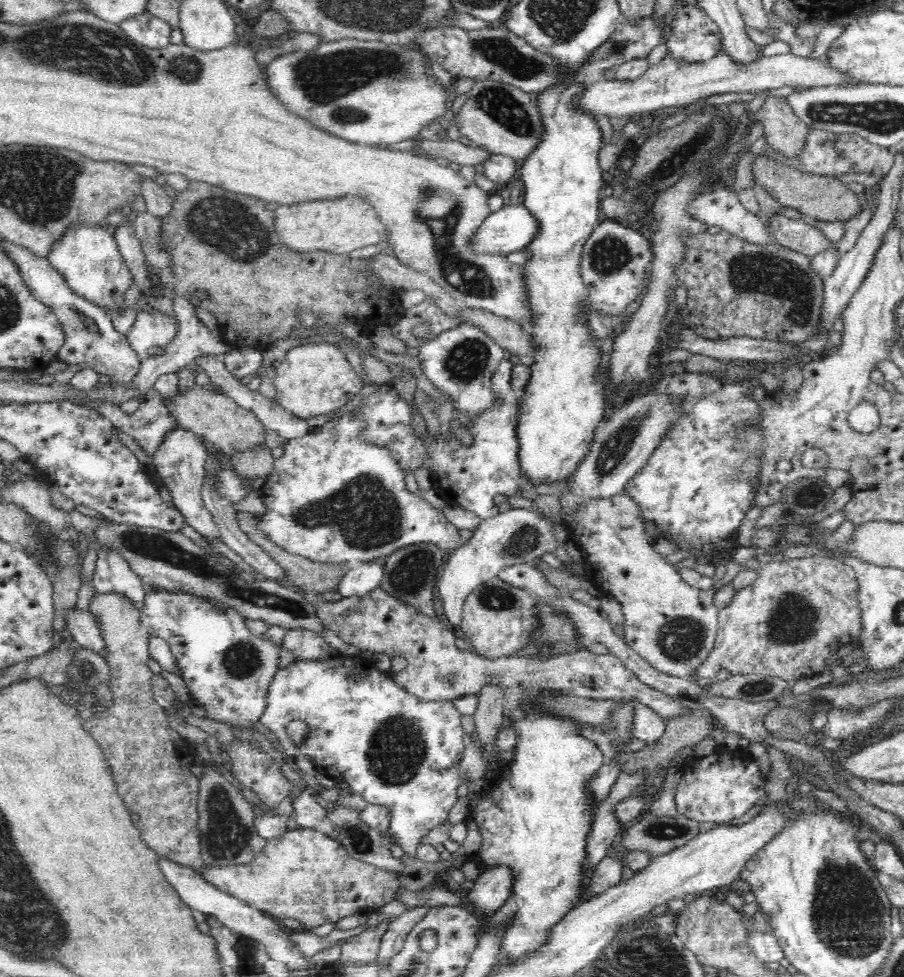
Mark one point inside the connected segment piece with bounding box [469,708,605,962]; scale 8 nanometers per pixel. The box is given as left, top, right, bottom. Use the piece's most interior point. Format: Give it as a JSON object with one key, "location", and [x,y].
{"location":[537,820]}

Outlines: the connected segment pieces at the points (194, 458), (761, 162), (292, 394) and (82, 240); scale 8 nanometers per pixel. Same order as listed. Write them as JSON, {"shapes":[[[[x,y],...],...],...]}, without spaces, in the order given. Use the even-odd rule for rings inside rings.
{"shapes":[[[[180,428],[180,430],[166,436],[166,440],[162,442],[160,450],[156,452],[153,462],[158,474],[162,477],[163,484],[171,492],[175,508],[183,514],[185,523],[194,527],[204,538],[216,540],[219,538],[218,529],[202,498],[202,486],[206,476],[205,465],[208,456],[204,440],[194,431]]],[[[759,155],[752,163],[752,172],[755,182],[764,185],[764,189],[782,203],[782,206],[795,207],[802,214],[813,216],[818,220],[846,222],[856,214],[860,214],[866,206],[864,193],[854,194],[849,186],[835,177],[800,172],[784,164],[775,164],[765,158],[759,158]]],[[[324,341],[302,344],[288,350],[284,359],[275,365],[276,401],[279,406],[300,420],[310,420],[314,416],[336,411],[352,400],[361,391],[364,382],[346,361],[345,353],[338,346]]],[[[74,226],[54,245],[48,260],[65,280],[67,287],[79,297],[95,304],[112,318],[122,316],[129,310],[126,292],[134,286],[134,279],[125,264],[124,257],[114,235],[104,228],[93,226]]]]}

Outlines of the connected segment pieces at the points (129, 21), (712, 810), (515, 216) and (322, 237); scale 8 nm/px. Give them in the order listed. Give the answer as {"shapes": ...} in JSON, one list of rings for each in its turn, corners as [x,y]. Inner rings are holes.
{"shapes":[[[[148,11],[121,20],[119,27],[130,40],[151,49],[167,47],[172,38],[172,25]]],[[[722,745],[722,750],[716,750],[702,760],[694,761],[690,766],[681,770],[682,776],[678,780],[674,800],[679,815],[694,823],[712,822],[718,825],[728,825],[735,819],[740,819],[752,808],[756,807],[760,798],[764,796],[765,775],[760,772],[758,762],[748,748],[744,754],[740,749],[730,749]]],[[[524,204],[492,212],[474,236],[474,249],[484,253],[513,253],[526,249],[538,236],[540,221]]],[[[338,198],[279,206],[274,211],[274,226],[280,242],[296,253],[324,250],[343,255],[387,240],[387,230],[376,216],[372,205],[359,198]]]]}

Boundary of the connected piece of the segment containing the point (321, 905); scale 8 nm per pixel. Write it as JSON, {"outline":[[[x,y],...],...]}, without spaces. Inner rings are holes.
{"outline":[[[300,826],[285,836],[268,840],[262,853],[248,863],[223,868],[207,866],[202,878],[275,920],[296,918],[307,930],[327,922],[336,923],[368,907],[376,910],[394,900],[401,887],[396,873],[352,858],[340,843]]]}

